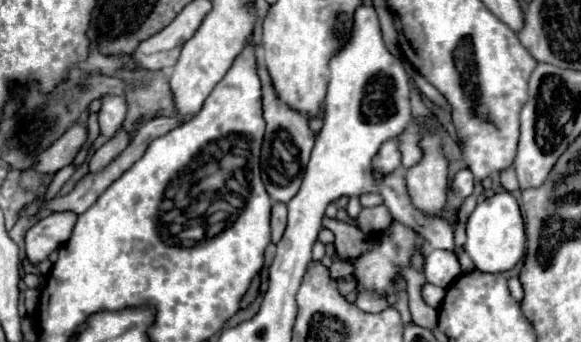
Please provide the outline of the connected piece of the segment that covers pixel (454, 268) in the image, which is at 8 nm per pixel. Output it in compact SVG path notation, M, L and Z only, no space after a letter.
M430 250L424 258L426 282L448 288L462 274L458 256L450 250Z

